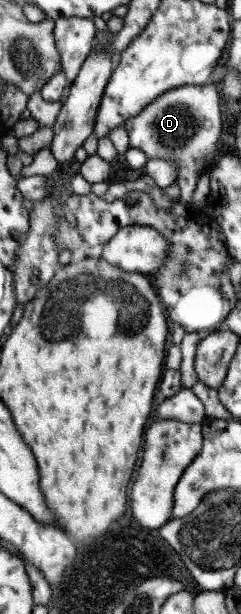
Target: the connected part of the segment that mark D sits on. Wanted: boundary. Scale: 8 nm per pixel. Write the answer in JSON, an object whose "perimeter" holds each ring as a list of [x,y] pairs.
{"perimeter":[[[180,86],[172,88],[150,102],[137,116],[128,118],[123,128],[128,134],[128,146],[139,149],[146,160],[171,160],[177,166],[175,184],[179,187],[179,201],[190,204],[191,195],[201,174],[207,172],[205,160],[213,161],[219,148],[219,133],[221,132],[221,116],[219,115],[219,93],[215,86]]]}

